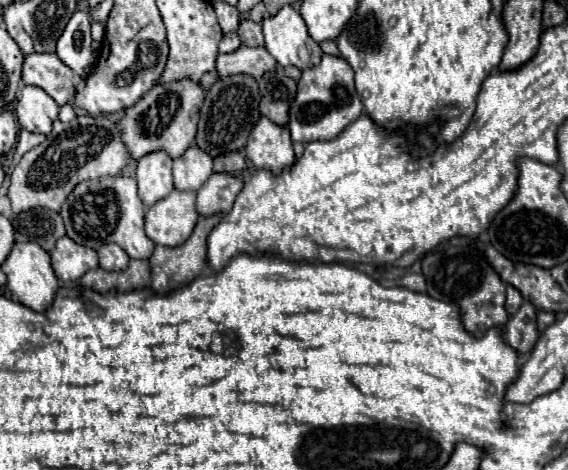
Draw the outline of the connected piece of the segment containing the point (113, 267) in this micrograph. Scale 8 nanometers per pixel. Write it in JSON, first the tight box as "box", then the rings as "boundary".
{"box":[98,244,130,272],"boundary":[[[104,244],[104,248],[98,250],[98,258],[100,258],[100,268],[104,268],[108,272],[126,270],[126,266],[130,262],[128,254],[118,244]]]}

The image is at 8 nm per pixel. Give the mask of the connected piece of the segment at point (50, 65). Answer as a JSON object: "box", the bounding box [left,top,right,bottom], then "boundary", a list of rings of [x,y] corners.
{"box":[22,54,80,106],"boundary":[[[36,54],[24,58],[22,82],[42,88],[58,106],[64,106],[74,100],[80,76],[56,54]]]}

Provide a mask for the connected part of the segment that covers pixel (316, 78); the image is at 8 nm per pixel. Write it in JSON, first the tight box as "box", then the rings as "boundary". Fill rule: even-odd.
{"box":[290,56,362,142],"boundary":[[[322,56],[322,62],[314,68],[302,70],[298,82],[298,94],[290,108],[290,136],[292,142],[314,142],[314,140],[334,140],[348,124],[362,116],[362,102],[354,88],[354,72],[344,58]]]}

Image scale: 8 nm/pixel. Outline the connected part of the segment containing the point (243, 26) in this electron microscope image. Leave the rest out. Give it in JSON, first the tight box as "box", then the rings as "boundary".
{"box":[238,20,264,46],"boundary":[[[244,20],[238,26],[238,36],[242,40],[242,44],[246,46],[264,46],[264,36],[262,36],[262,26],[252,22],[252,20]]]}

